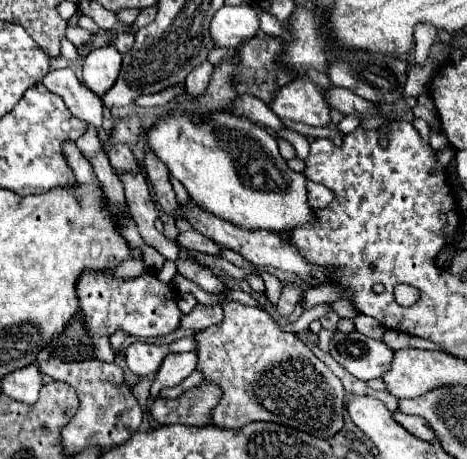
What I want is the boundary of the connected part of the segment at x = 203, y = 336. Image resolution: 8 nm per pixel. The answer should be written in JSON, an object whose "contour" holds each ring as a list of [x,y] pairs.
{"contour":[[[227,298],[223,300],[223,312],[225,318],[221,324],[197,332],[197,370],[203,372],[205,382],[215,382],[223,388],[223,398],[213,410],[213,424],[219,428],[241,428],[249,422],[263,420],[291,426],[317,438],[335,436],[343,426],[345,390],[341,380],[295,334],[281,332],[277,322],[265,310]]]}

